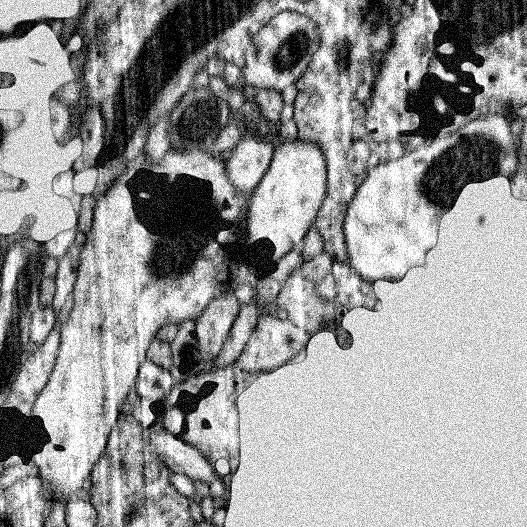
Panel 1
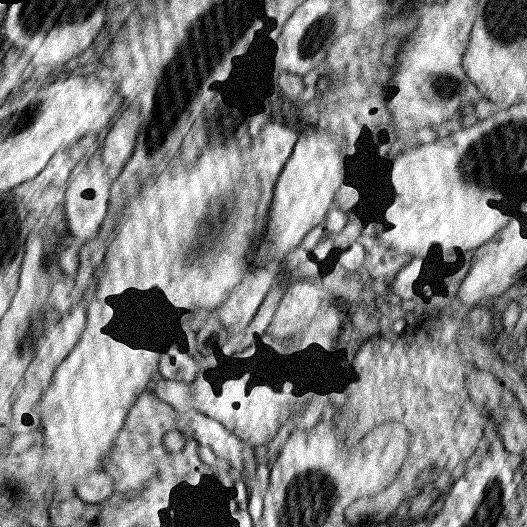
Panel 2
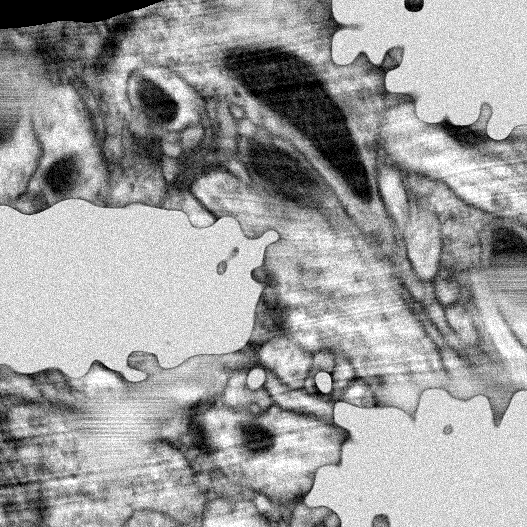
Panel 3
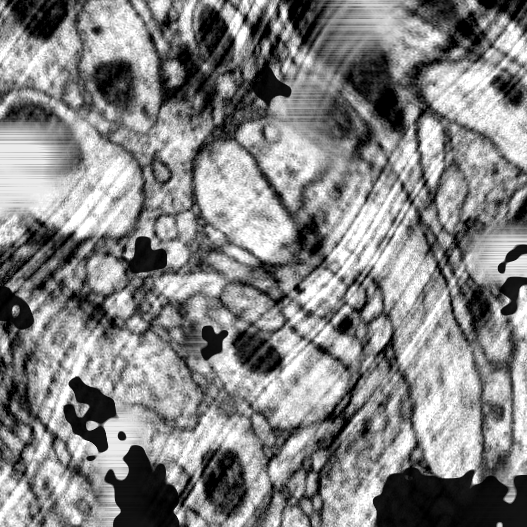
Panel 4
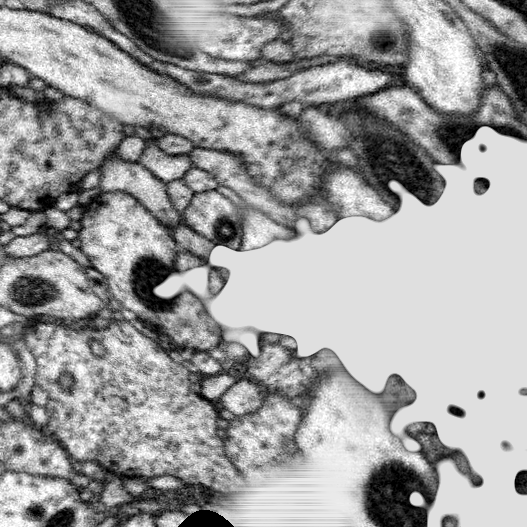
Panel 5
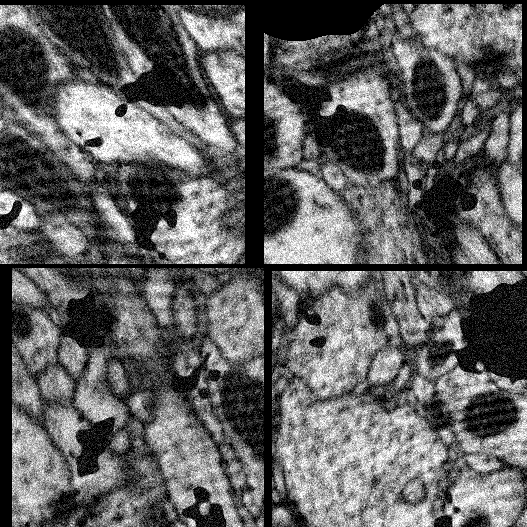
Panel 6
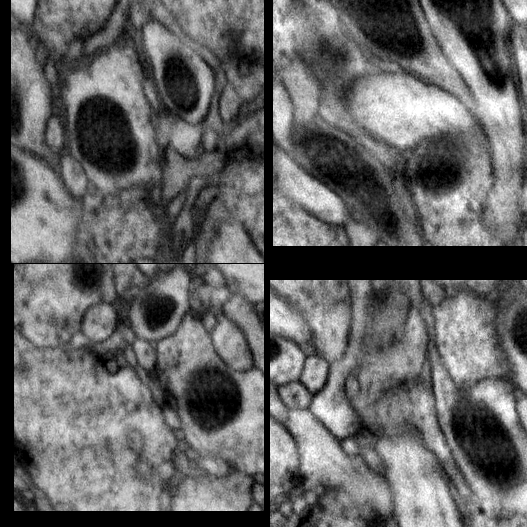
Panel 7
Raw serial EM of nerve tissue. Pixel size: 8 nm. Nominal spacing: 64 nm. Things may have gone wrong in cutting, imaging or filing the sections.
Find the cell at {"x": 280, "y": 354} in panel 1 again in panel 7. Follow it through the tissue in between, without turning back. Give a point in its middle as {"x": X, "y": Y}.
{"x": 230, "y": 344}

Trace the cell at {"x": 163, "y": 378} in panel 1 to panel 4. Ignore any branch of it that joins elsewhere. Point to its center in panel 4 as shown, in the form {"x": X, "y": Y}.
{"x": 379, "y": 334}

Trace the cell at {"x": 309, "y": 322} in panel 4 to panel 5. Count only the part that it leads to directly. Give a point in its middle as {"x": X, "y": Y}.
{"x": 114, "y": 175}

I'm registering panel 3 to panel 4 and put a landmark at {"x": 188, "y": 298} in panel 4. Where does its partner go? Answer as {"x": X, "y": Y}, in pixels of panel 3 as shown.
{"x": 199, "y": 400}

